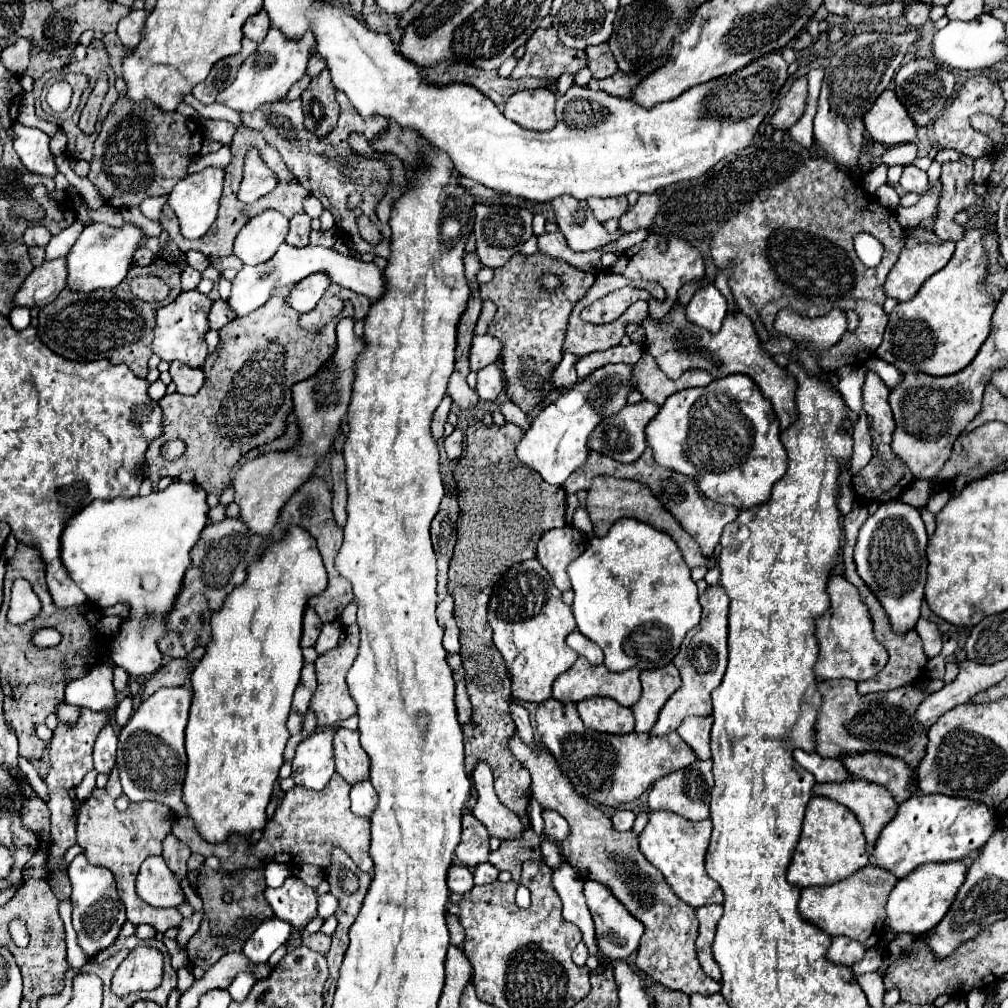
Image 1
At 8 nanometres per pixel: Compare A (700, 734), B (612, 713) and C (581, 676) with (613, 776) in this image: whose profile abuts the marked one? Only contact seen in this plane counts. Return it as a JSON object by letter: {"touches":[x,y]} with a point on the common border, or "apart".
{"A":{"touches":[686,744]},"B":{"touches":[593,729]},"C":{"touches":[562,701]}}

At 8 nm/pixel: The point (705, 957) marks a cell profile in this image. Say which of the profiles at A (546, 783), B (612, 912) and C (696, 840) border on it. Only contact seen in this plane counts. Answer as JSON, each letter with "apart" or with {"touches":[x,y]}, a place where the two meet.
{"A":{"touches":[696,952]},"B":"apart","C":{"touches":[709,903]}}

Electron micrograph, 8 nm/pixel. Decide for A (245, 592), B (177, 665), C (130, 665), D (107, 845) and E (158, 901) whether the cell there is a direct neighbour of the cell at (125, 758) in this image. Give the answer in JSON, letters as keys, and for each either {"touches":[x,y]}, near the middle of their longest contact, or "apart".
{"A":{"touches":[185,753]},"B":{"touches":[160,688]},"C":"apart","D":{"touches":[155,801]},"E":"apart"}

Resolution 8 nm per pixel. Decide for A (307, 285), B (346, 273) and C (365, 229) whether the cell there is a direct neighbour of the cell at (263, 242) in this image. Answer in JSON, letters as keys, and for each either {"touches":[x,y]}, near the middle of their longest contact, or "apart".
{"A":"apart","B":{"touches":[267,259]},"C":"apart"}

